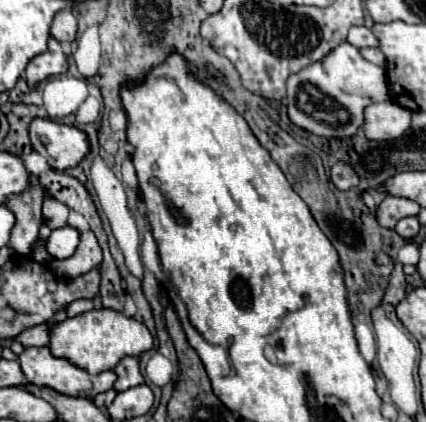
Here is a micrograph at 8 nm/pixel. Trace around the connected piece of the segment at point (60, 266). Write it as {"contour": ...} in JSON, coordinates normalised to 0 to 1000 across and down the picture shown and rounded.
{"contour":[[[214,547],[190,552],[190,576],[181,595],[162,614],[124,614],[120,637],[143,656],[143,661],[176,661],[218,633],[237,623],[237,585]]]}

